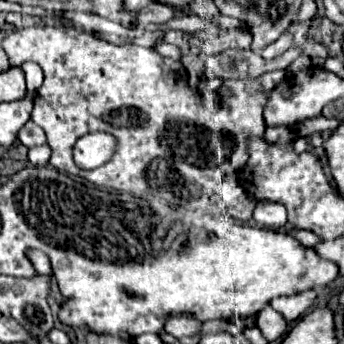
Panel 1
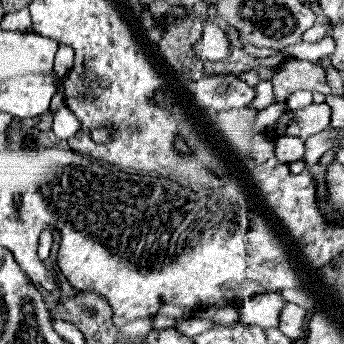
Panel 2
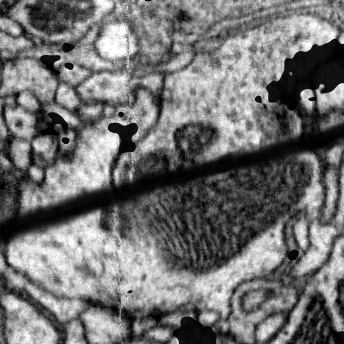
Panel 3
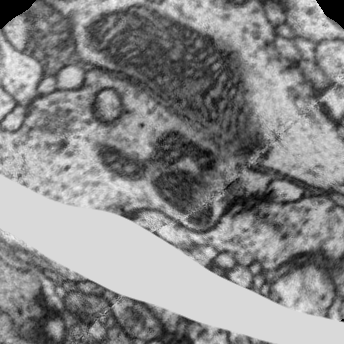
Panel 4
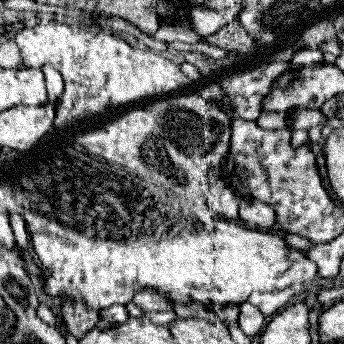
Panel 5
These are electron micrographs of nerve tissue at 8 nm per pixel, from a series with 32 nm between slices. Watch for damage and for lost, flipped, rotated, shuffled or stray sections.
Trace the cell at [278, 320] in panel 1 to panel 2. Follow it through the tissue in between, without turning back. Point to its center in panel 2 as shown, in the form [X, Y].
[292, 317]

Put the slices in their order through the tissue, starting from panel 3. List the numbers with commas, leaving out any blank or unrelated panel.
3, 2, 4, 5, 1

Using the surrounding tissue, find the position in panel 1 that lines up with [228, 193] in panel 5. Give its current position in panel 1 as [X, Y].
[243, 197]

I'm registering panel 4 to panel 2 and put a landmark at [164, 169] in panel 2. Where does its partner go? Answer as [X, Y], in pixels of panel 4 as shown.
[174, 120]

